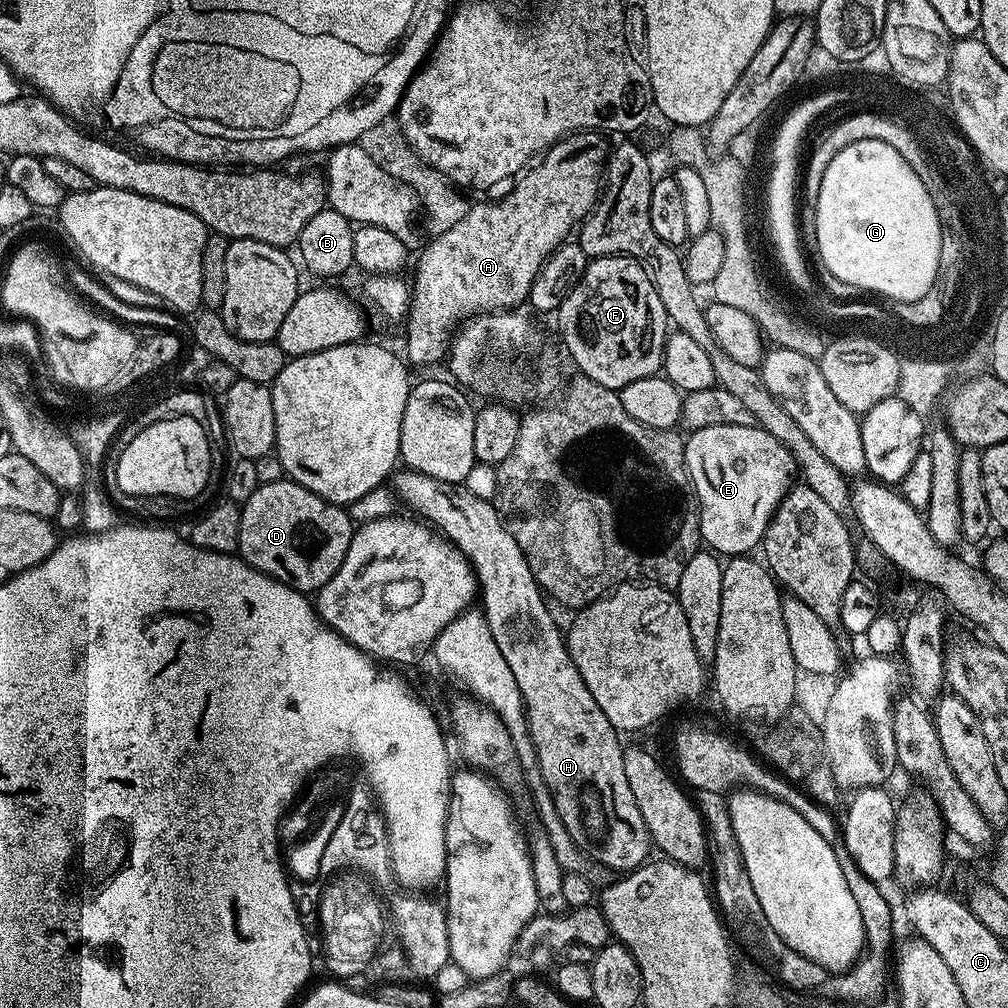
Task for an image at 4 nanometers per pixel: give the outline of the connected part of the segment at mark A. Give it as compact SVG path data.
M592 130L583 133L584 145L577 150L576 160L572 160L572 144L568 138L557 140L543 153L544 161L540 165L529 167L515 181L517 184L513 192L506 193L493 204L469 207L464 212L462 222L454 222L454 226L439 233L437 240L429 242L428 247L420 252L424 258L424 268L414 268L420 273L420 308L424 308L428 316L432 316L432 312L436 312L436 304L440 304L444 320L452 320L452 312L456 312L456 320L463 325L464 312L475 312L478 316L481 313L492 314L497 310L513 309L516 304L531 297L532 287L544 264L571 237L568 235L572 231L573 235L589 219L588 211L600 196L600 183L604 180L604 172L606 176L610 148L608 152L603 135L596 135L600 134Z

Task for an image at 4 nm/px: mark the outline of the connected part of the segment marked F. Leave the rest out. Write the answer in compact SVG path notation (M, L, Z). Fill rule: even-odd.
M598 256L589 263L584 271L584 279L577 282L570 290L570 294L561 302L558 309L558 333L567 349L567 355L571 363L576 363L581 373L589 376L594 382L598 382L607 388L622 389L630 382L638 382L638 378L650 378L657 375L664 366L664 347L670 335L670 321L666 310L662 306L662 298L658 298L658 290L652 285L652 277L647 268L639 260L633 260L630 256Z

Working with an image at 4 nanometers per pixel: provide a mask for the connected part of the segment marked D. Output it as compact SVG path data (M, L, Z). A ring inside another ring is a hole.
M236 456L224 472L229 501L243 502L240 509L239 555L252 568L305 594L319 593L342 566L354 531L349 509L331 504L290 479L260 484L255 460Z

